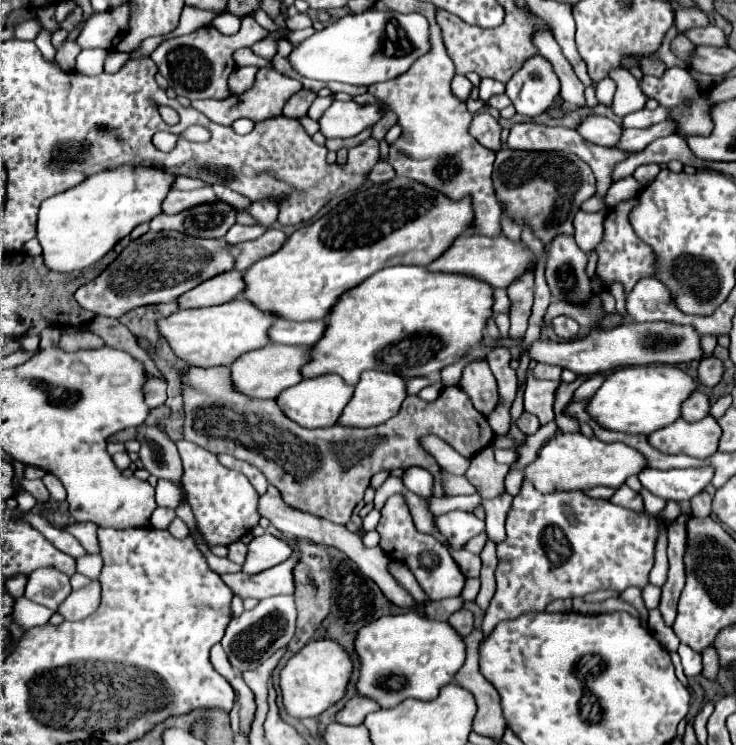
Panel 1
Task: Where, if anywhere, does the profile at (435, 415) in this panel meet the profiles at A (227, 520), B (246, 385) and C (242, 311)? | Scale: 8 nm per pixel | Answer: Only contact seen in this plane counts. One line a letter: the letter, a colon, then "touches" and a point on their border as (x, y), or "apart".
A: touches (200, 446)
B: touches (243, 393)
C: touches (207, 367)

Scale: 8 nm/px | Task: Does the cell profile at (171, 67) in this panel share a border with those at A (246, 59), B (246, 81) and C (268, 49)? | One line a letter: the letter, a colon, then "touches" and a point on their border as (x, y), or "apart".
A: touches (235, 51)
B: touches (227, 81)
C: touches (259, 39)

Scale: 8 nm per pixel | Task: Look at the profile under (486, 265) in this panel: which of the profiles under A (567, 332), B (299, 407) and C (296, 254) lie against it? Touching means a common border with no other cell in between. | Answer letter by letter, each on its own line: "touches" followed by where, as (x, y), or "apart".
A: apart
B: apart
C: touches (448, 246)

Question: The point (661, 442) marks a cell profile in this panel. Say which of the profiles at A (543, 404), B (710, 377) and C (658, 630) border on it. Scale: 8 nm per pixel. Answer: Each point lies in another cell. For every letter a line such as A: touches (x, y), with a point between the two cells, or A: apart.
A: apart
B: apart
C: apart

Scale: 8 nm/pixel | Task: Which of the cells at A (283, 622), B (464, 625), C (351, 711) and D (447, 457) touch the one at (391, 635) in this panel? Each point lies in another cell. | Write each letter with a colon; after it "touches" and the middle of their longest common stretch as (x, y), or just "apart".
A: apart
B: touches (454, 629)
C: touches (370, 699)
D: apart

